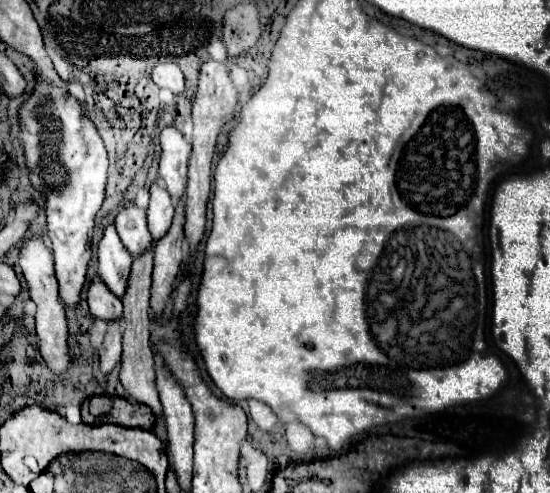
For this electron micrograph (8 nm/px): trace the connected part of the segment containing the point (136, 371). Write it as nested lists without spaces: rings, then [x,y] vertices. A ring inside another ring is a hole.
[[[149,249],[149,253],[143,253],[143,257],[139,257],[139,261],[133,261],[133,269],[131,269],[131,285],[125,293],[123,301],[123,359],[121,359],[121,383],[125,387],[125,391],[129,393],[129,397],[133,401],[139,401],[143,405],[149,405],[157,417],[155,423],[155,433],[159,433],[163,429],[163,411],[161,411],[161,401],[159,401],[159,393],[155,389],[155,371],[153,371],[153,351],[149,347],[149,331],[151,331],[151,319],[149,319],[149,291],[151,291],[151,269],[153,269],[153,251]]]

